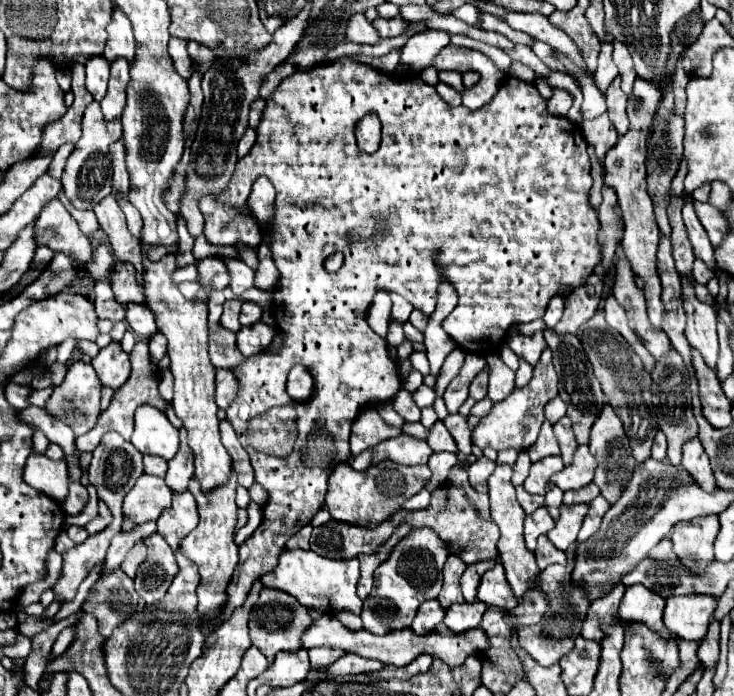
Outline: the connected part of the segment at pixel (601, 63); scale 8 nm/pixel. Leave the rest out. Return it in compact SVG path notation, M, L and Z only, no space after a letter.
M606 41L602 43L602 49L600 49L600 57L598 57L598 69L594 73L596 81L600 87L610 87L610 83L614 81L614 77L618 75L618 69L614 67L614 61L612 61L612 43Z

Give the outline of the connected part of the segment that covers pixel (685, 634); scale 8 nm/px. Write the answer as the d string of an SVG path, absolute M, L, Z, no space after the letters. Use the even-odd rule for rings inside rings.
M684 595L666 599L664 623L686 641L700 641L706 637L712 613L716 609L718 599L712 595Z

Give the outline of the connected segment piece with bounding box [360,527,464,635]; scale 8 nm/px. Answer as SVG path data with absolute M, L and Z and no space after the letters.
M428 527L422 529L414 529L410 531L404 539L400 539L396 543L396 547L392 549L390 557L374 571L374 589L370 593L370 597L364 601L364 609L362 609L362 621L364 621L364 629L376 635L386 635L390 631L400 631L402 627L410 627L410 623L414 621L414 615L420 607L420 603L424 599L436 599L440 589L442 589L442 569L444 563L450 555L458 555L464 547L462 545L454 545L454 543L442 543L442 539L438 539L438 535L434 535L434 531L430 531Z

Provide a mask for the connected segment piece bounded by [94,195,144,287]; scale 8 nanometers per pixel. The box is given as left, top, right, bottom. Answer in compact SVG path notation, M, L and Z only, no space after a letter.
M108 195L106 199L102 199L96 207L94 213L98 217L98 223L102 225L104 233L110 239L112 251L116 255L118 261L128 261L134 265L136 269L136 279L142 287L142 249L136 237L132 237L132 233L126 227L126 219L122 209L118 207L118 201L114 195Z

